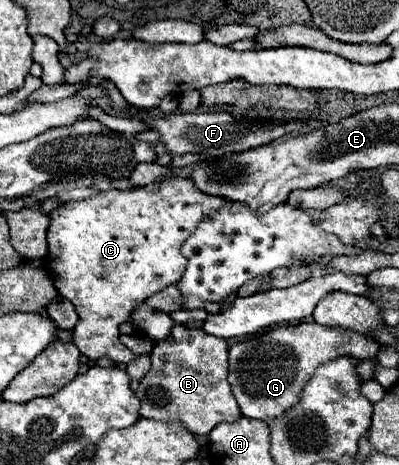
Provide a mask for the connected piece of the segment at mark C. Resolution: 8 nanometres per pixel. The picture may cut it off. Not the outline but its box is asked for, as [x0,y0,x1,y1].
[41,177,225,365]

